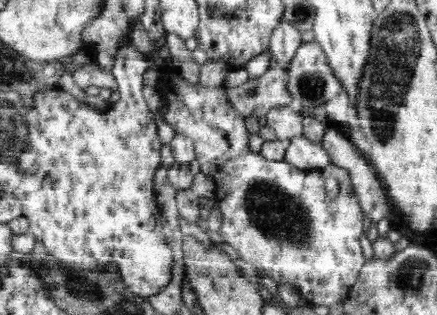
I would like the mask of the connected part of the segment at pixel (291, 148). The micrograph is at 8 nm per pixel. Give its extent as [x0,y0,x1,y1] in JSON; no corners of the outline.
[284,136,330,170]

